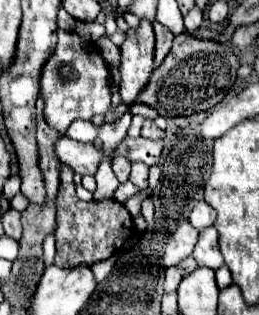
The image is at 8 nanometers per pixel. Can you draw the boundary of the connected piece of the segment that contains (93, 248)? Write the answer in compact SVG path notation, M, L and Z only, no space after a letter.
M62 165L60 173L60 191L56 199L56 267L64 269L74 269L80 265L92 265L96 261L104 261L118 253L126 239L134 235L134 223L130 213L122 203L116 199L106 199L106 201L80 201L74 191L74 181L72 181L72 169Z

